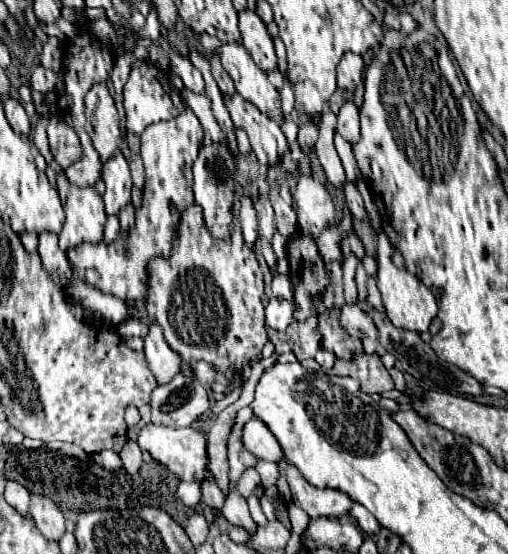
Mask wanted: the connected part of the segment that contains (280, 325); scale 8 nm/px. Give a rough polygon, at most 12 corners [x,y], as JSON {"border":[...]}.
{"border":[[269,300],[265,322],[285,332],[295,322],[295,300]]}

